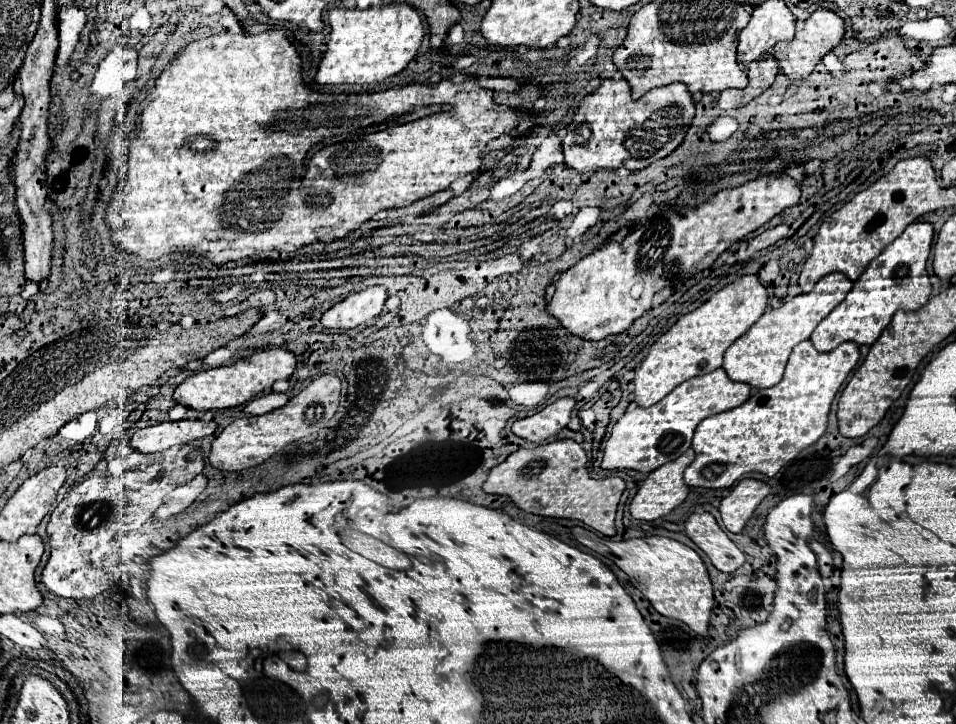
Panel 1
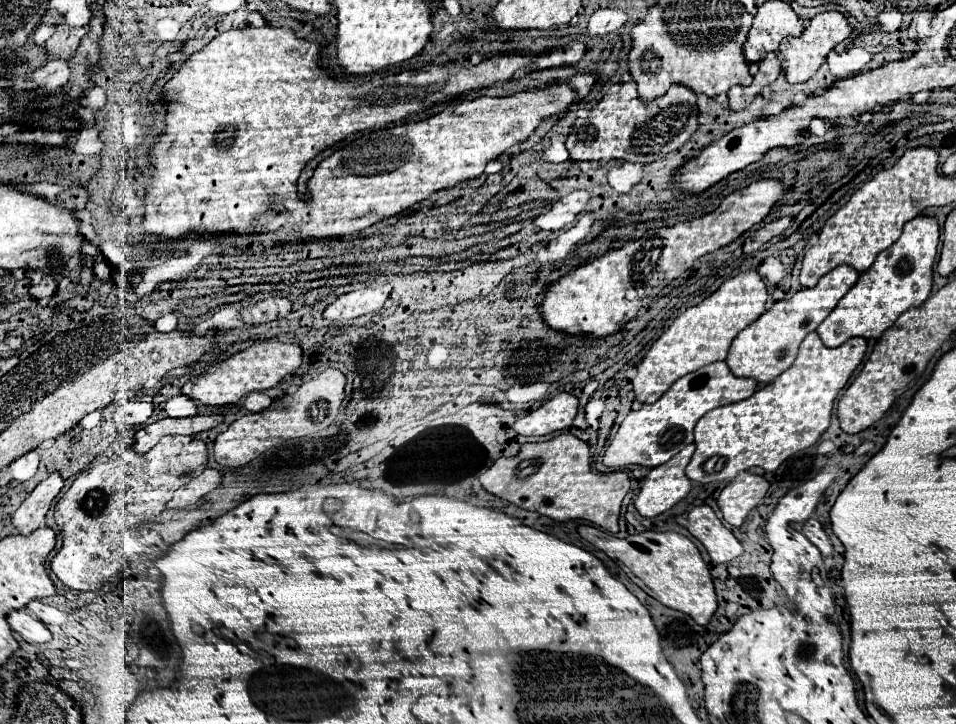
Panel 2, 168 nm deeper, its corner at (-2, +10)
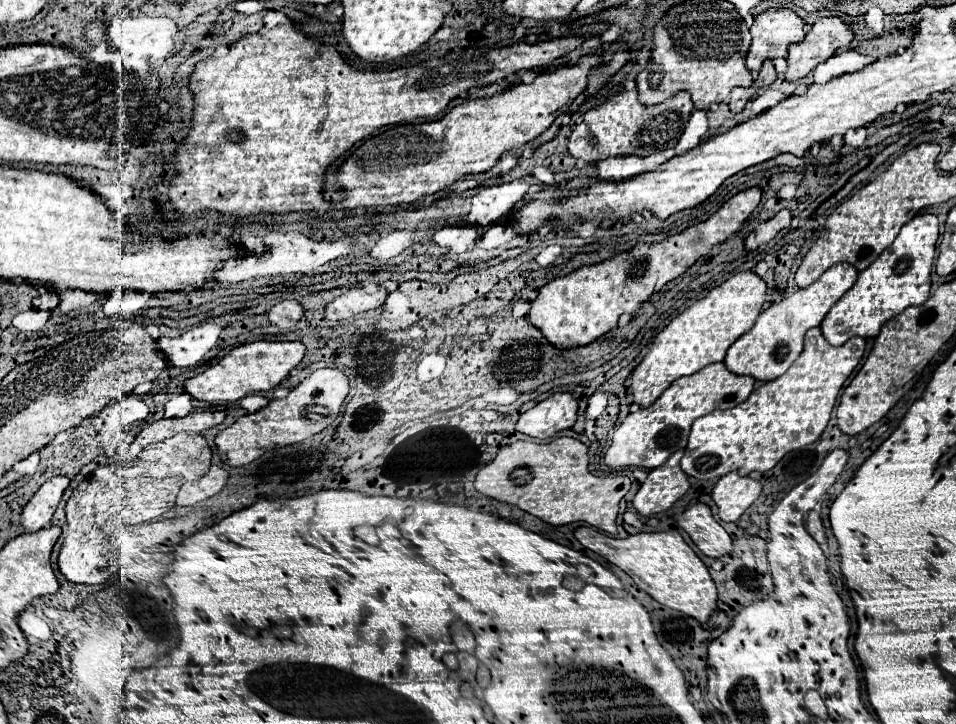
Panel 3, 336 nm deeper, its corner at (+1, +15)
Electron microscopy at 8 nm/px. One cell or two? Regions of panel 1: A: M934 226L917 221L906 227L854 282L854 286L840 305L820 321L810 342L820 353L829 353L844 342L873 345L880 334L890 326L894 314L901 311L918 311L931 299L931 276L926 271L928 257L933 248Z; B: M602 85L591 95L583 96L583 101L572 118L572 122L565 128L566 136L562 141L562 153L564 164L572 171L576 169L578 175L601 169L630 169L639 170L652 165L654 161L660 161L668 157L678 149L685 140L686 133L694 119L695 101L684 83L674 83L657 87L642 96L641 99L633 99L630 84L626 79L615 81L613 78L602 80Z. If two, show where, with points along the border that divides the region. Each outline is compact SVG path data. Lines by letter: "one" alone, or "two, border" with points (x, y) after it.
A: one
B: one

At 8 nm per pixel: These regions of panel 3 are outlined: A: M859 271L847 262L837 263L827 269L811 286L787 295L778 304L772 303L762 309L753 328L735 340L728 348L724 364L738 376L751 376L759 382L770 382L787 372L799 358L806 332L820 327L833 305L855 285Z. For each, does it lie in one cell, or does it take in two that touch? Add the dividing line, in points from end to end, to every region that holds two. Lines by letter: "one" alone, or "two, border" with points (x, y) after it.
A: one

